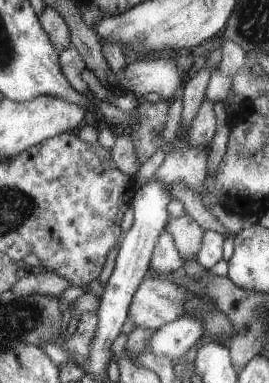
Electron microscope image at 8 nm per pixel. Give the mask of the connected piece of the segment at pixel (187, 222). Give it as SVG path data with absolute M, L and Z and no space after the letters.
M187 213L172 217L164 226L183 261L196 261L203 229Z

